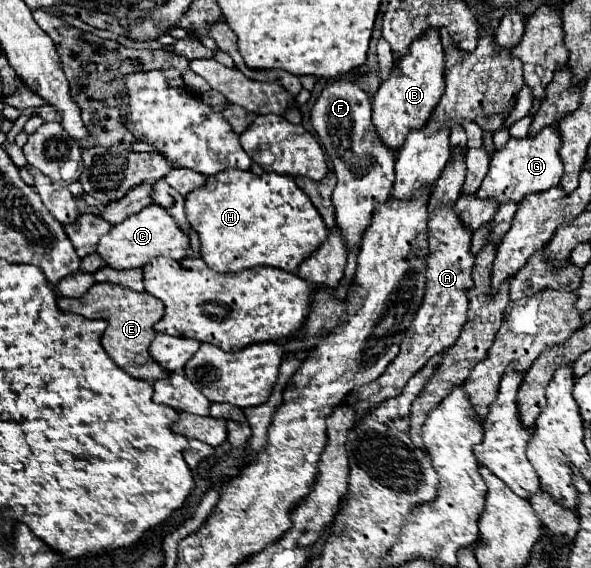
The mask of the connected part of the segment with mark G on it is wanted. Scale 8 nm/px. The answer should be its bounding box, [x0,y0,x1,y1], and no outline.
[477,122,563,204]

